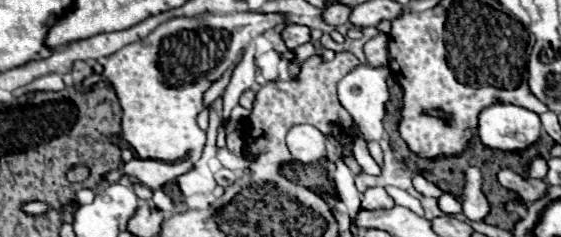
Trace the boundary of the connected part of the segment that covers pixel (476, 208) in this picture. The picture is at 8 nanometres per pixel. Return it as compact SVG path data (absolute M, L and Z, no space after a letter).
M479 168L465 170L465 188L461 196L461 208L469 220L483 220L489 214L489 202L481 192L481 188L475 188L475 176L481 176Z

